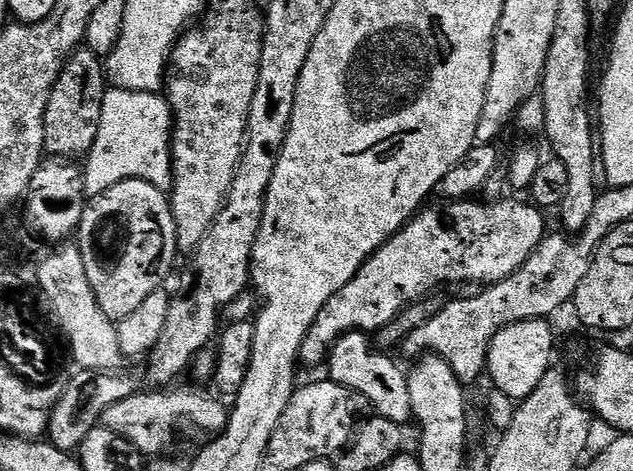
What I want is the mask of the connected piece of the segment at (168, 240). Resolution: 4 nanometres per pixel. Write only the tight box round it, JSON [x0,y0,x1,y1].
[77,180,180,320]

